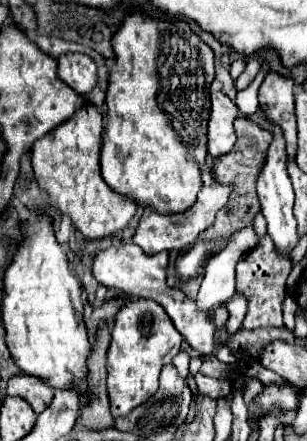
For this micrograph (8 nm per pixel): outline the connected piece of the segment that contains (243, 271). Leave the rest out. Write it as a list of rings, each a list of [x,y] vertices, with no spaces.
[[[265,235],[239,263],[237,263],[237,293],[247,299],[247,315],[241,329],[257,327],[279,327],[283,325],[283,301],[287,297],[287,277],[291,263],[275,253],[273,241]]]

